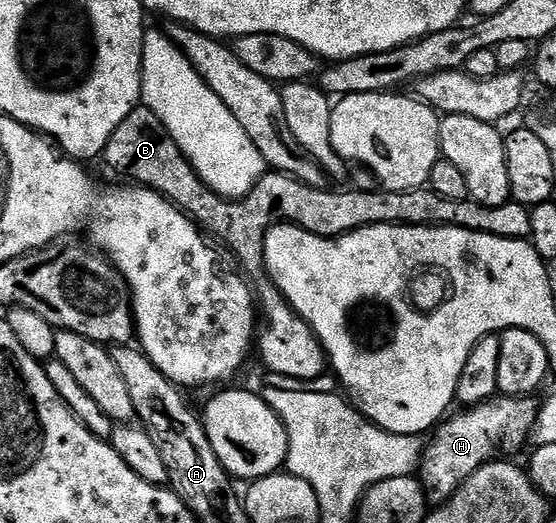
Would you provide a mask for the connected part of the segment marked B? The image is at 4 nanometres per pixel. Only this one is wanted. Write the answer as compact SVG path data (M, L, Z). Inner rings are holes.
M142 105L135 106L129 117L117 125L113 137L109 137L106 159L117 174L127 178L124 180L164 195L184 215L191 216L204 232L228 243L226 246L234 262L240 263L238 266L251 284L257 311L262 319L257 327L257 355L259 351L259 359L268 367L271 375L286 379L322 379L329 364L327 354L311 332L311 326L296 315L267 274L267 267L263 263L263 238L274 223L292 223L294 227L326 239L347 235L362 227L375 227L378 223L405 227L464 227L506 239L527 239L531 233L530 210L514 201L508 201L500 207L486 207L467 199L449 201L430 189L331 191L310 187L291 175L272 170L260 177L255 188L244 199L224 199L203 182L163 122Z

